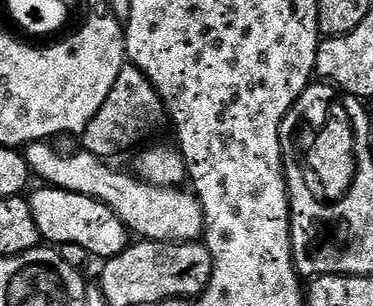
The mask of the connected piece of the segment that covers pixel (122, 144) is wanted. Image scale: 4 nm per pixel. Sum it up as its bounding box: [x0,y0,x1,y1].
[80,66,167,160]

